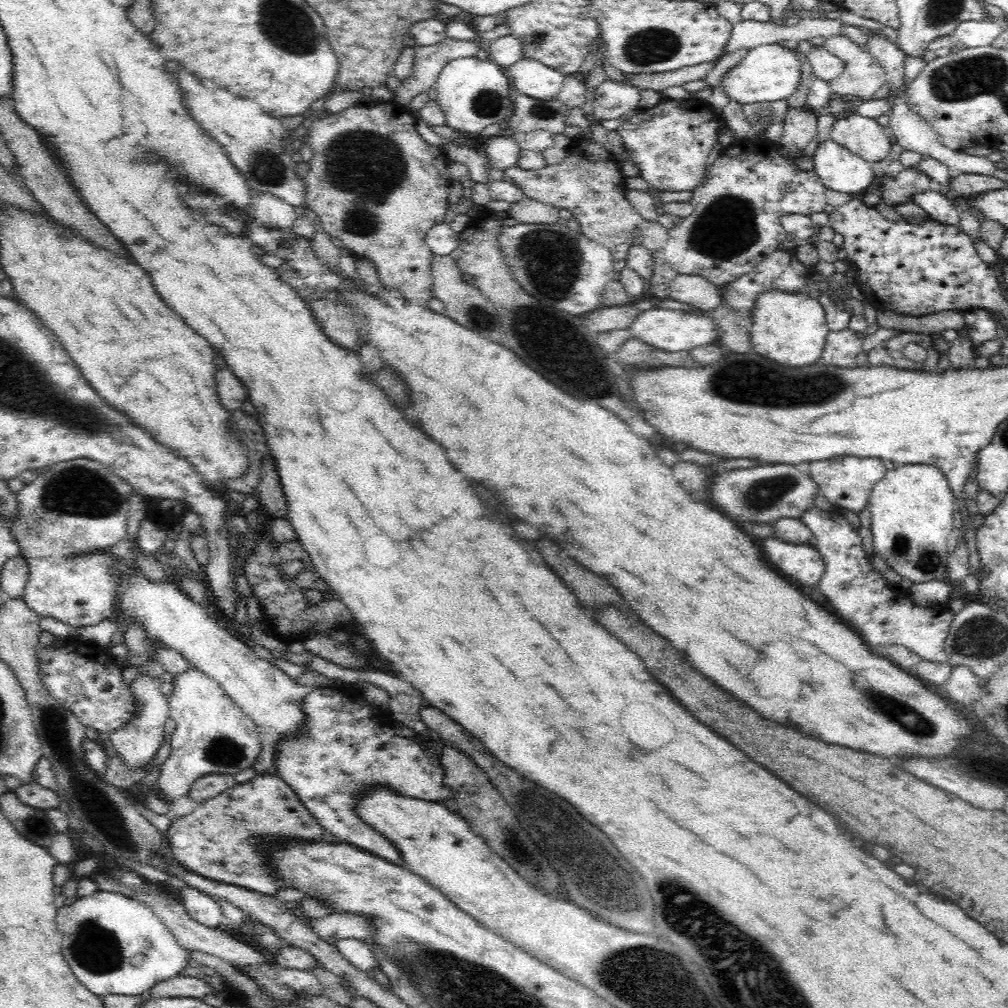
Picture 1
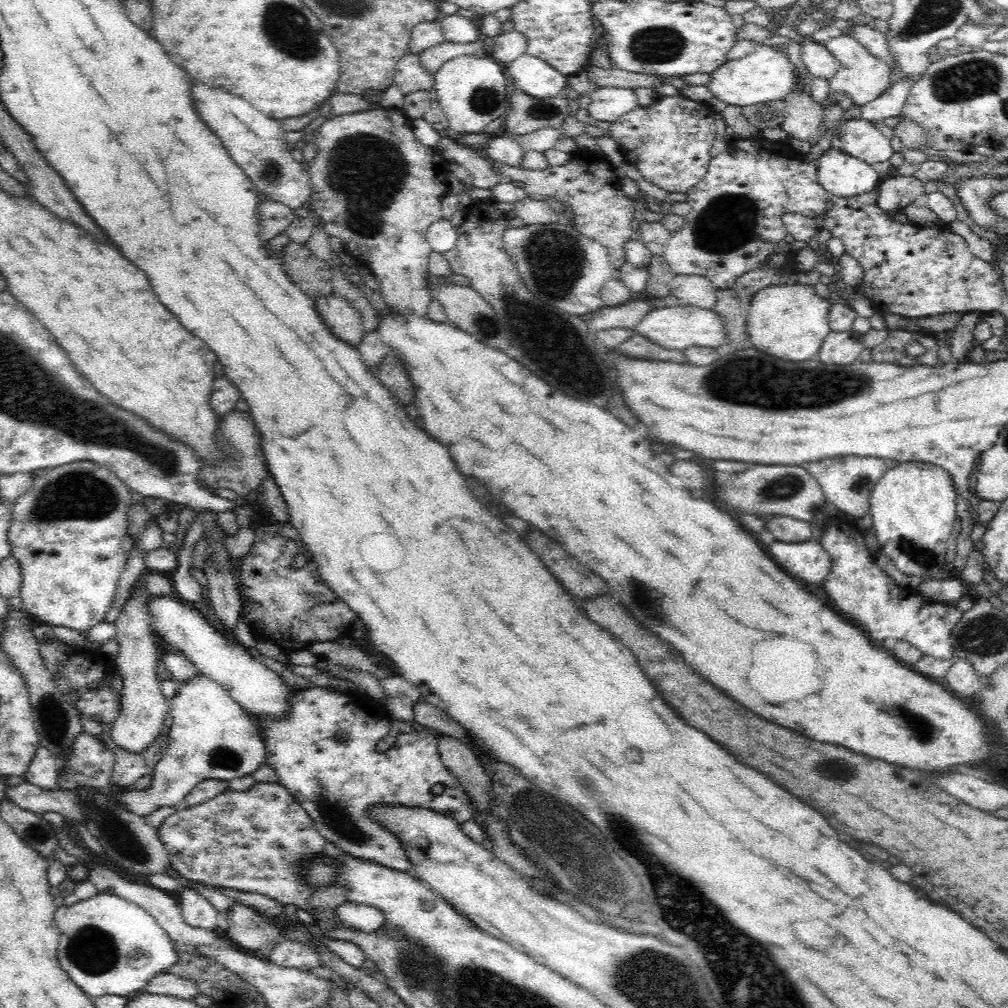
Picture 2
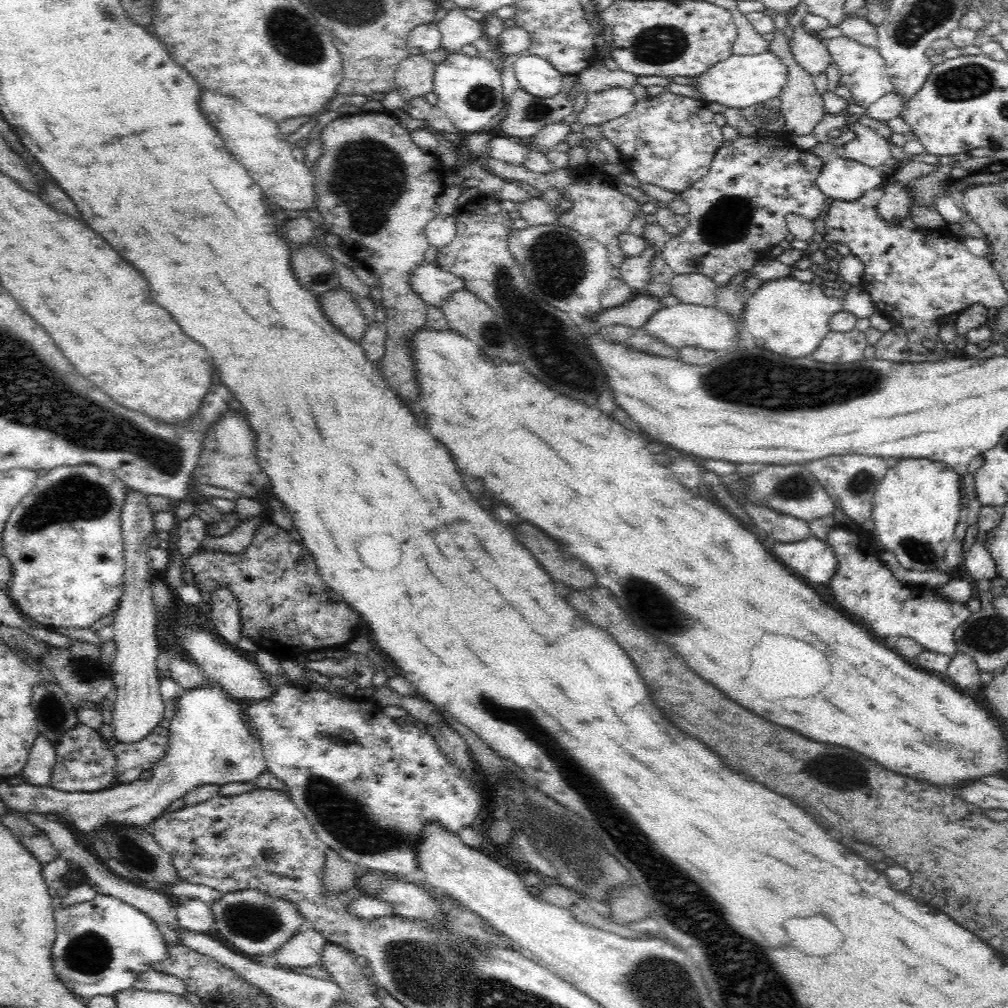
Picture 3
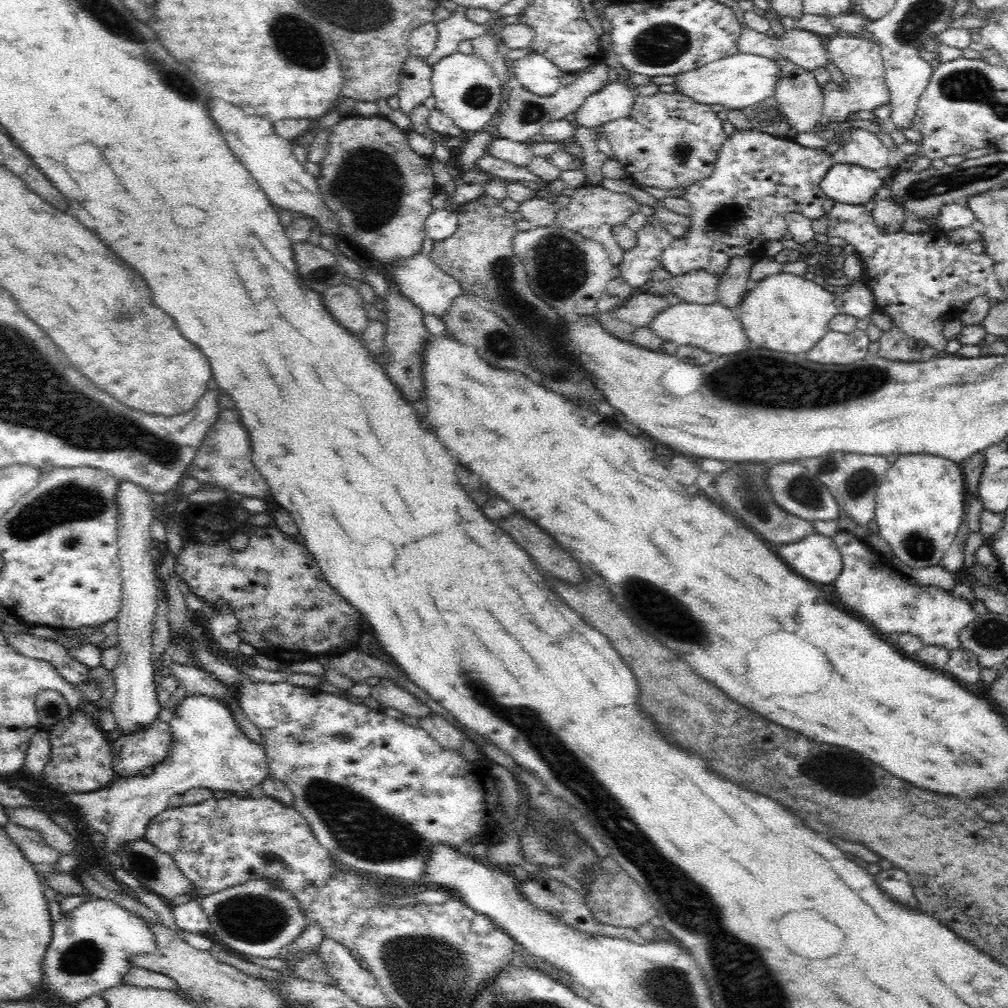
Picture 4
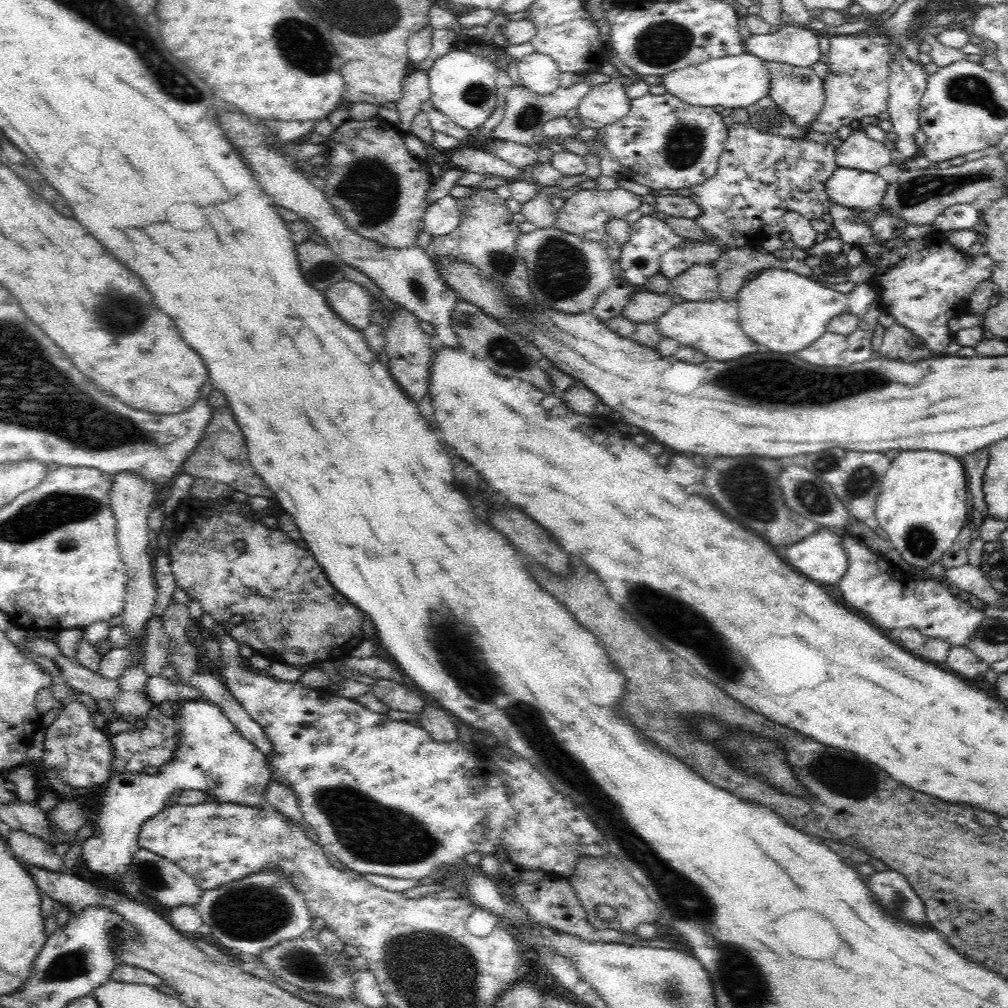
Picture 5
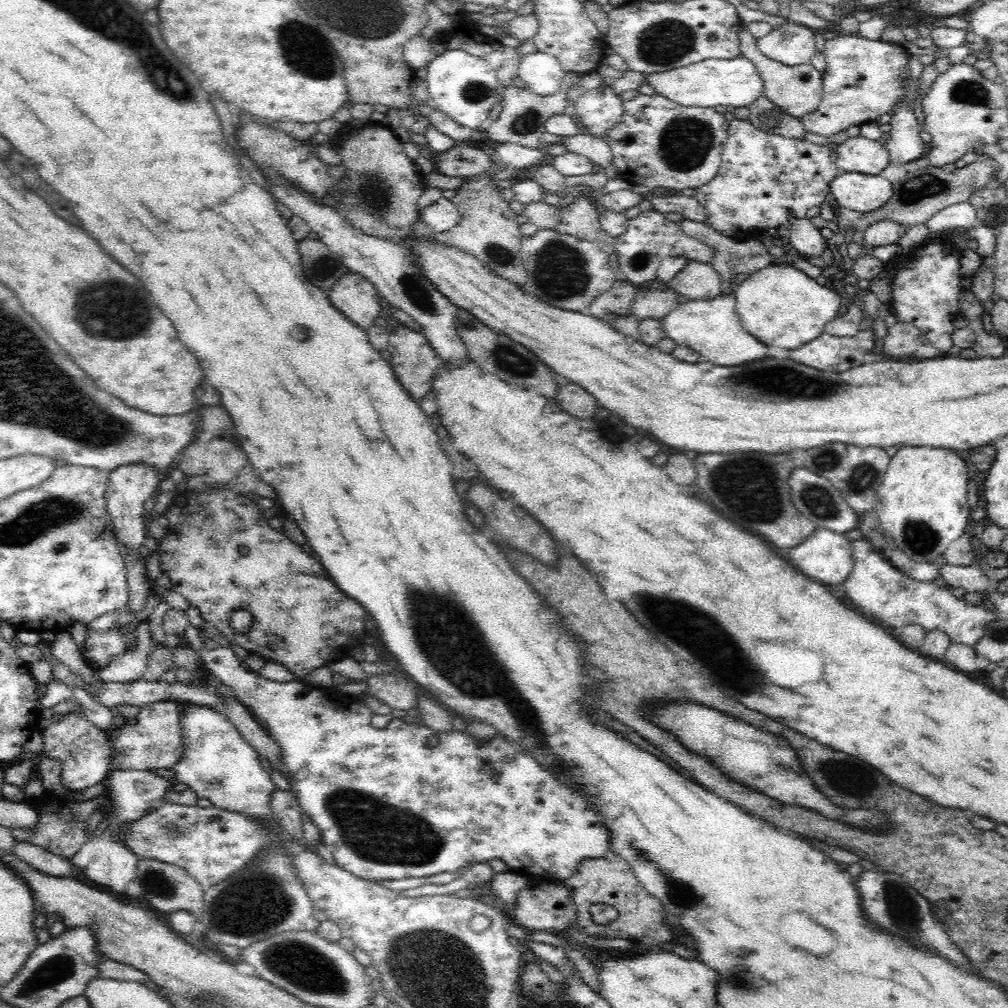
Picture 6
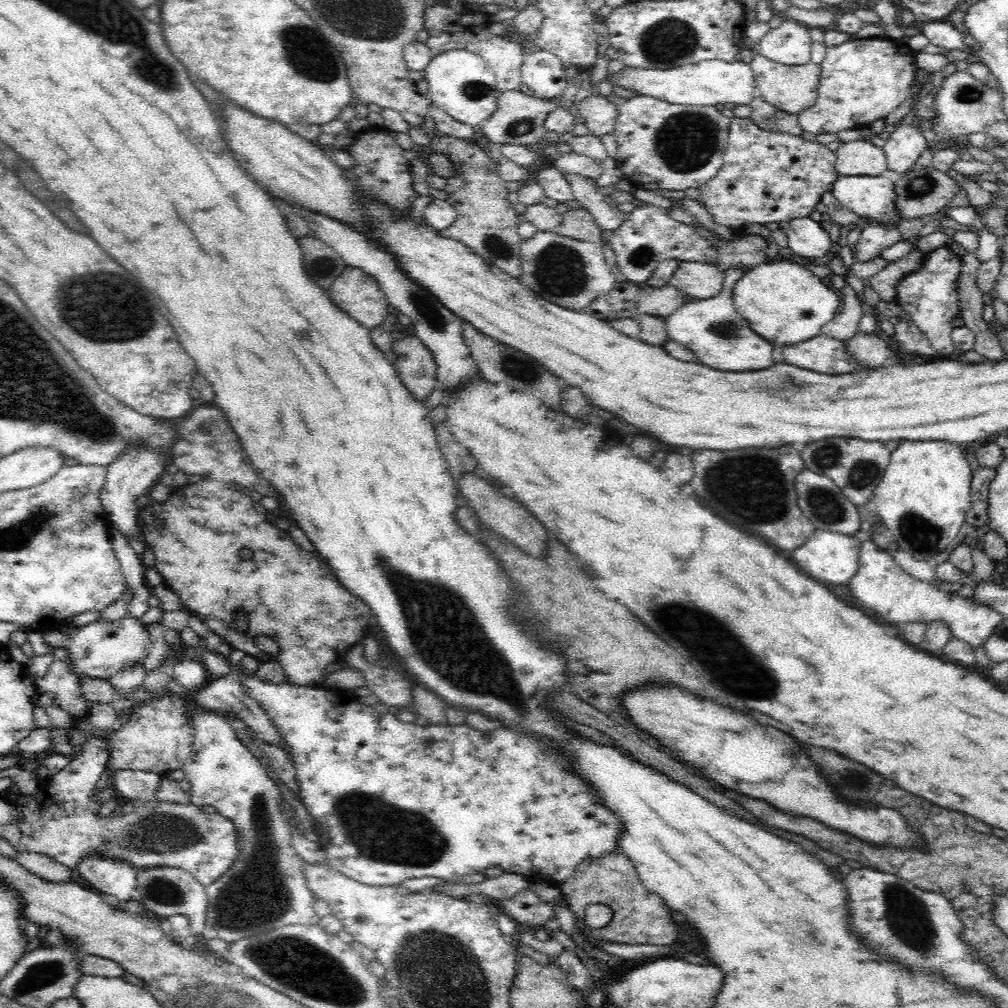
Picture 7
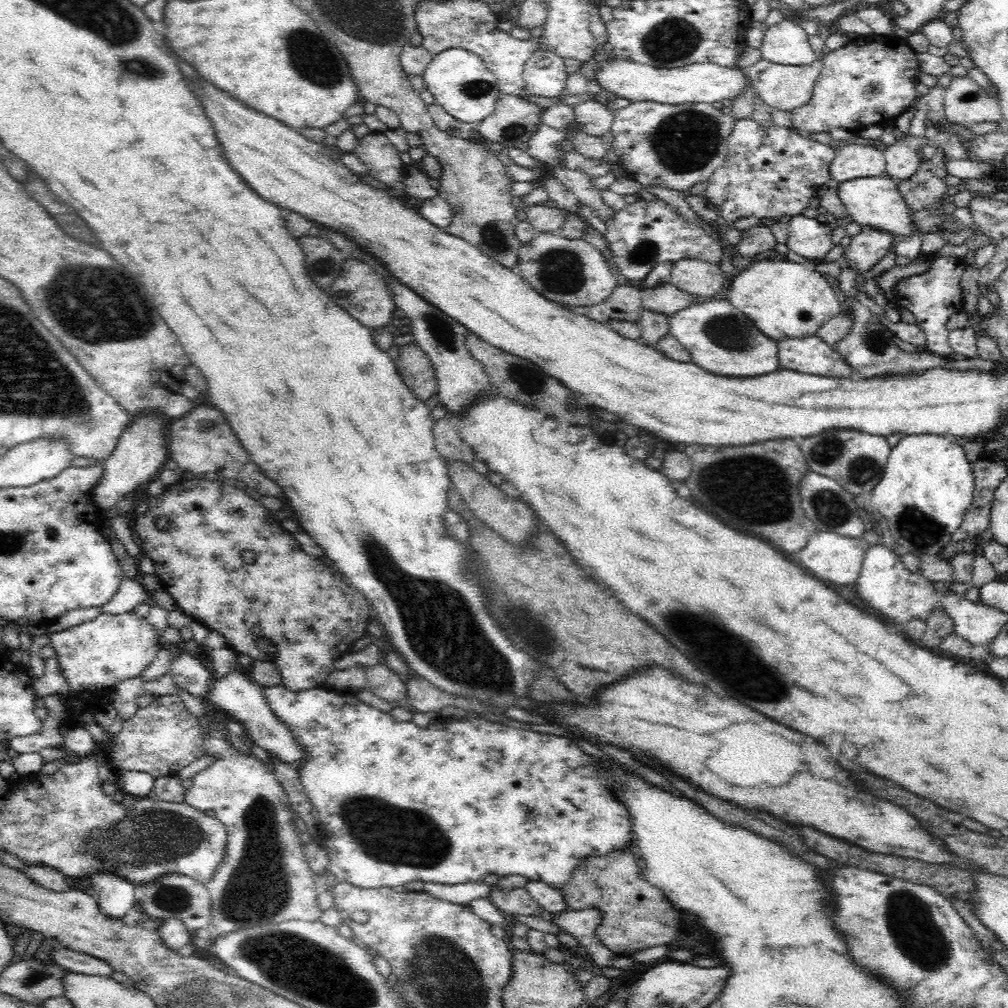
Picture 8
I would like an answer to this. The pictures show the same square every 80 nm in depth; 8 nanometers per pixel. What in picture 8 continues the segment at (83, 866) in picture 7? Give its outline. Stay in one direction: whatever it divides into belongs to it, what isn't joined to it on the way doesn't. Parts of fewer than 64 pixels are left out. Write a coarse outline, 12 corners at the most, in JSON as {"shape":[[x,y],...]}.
{"shape":[[110,871],[89,878],[102,913],[122,919],[136,905],[134,883]]}

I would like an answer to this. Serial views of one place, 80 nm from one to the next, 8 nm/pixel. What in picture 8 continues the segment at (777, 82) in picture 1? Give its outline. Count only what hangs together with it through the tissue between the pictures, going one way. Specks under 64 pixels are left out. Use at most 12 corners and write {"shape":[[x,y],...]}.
{"shape":[[610,61],[594,79],[613,97],[661,104],[734,100],[742,67],[656,68]]}

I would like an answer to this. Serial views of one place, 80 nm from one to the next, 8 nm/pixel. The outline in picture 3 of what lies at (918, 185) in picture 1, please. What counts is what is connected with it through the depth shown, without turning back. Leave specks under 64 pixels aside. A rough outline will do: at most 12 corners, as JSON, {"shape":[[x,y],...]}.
{"shape":[[888,182],[876,204],[886,221],[900,225],[909,216],[910,189]]}

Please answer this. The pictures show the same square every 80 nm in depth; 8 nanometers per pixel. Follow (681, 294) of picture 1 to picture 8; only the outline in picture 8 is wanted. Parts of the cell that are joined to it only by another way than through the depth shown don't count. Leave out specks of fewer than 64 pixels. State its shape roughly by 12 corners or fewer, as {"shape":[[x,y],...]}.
{"shape":[[673,263],[670,284],[713,297],[725,276],[718,264]]}

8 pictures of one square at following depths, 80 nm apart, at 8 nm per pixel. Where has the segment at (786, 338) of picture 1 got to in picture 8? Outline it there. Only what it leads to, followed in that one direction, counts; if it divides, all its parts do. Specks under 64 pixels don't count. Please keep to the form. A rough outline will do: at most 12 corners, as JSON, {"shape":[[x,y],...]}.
{"shape":[[754,261],[727,299],[775,341],[816,335],[841,311],[806,264]]}

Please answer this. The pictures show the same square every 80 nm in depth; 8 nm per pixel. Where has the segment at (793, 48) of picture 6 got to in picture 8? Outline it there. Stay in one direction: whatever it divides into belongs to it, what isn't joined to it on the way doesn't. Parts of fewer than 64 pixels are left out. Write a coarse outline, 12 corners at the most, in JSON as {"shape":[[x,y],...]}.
{"shape":[[786,17],[768,28],[761,56],[778,64],[817,58],[801,25]]}

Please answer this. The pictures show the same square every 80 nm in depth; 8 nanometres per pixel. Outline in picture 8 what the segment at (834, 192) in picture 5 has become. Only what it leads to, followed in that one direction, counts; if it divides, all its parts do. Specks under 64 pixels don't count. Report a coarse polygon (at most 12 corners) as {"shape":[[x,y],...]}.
{"shape":[[890,176],[840,182],[860,226],[912,236],[912,212]]}

